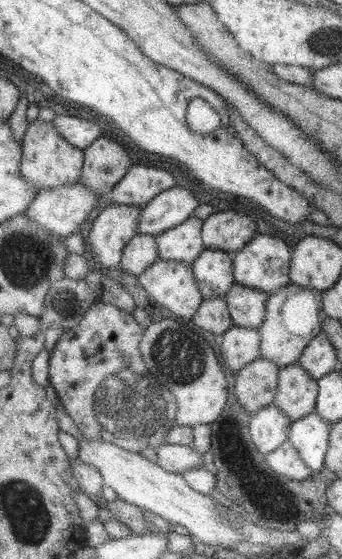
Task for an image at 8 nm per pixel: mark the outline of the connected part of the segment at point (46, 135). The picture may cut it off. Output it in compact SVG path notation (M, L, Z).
M41 119L30 124L22 141L23 154L21 159L21 174L33 184L37 191L41 188L57 188L63 184L75 184L81 178L84 165L84 151L68 144L57 131L54 122L43 122Z

